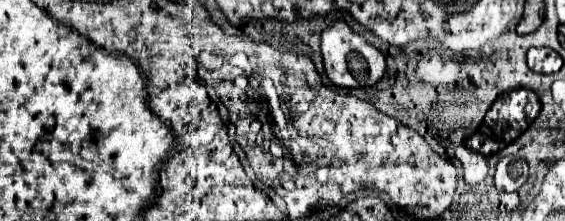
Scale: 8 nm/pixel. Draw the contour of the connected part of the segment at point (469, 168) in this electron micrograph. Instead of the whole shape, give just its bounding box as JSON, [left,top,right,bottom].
[456,145,488,185]

